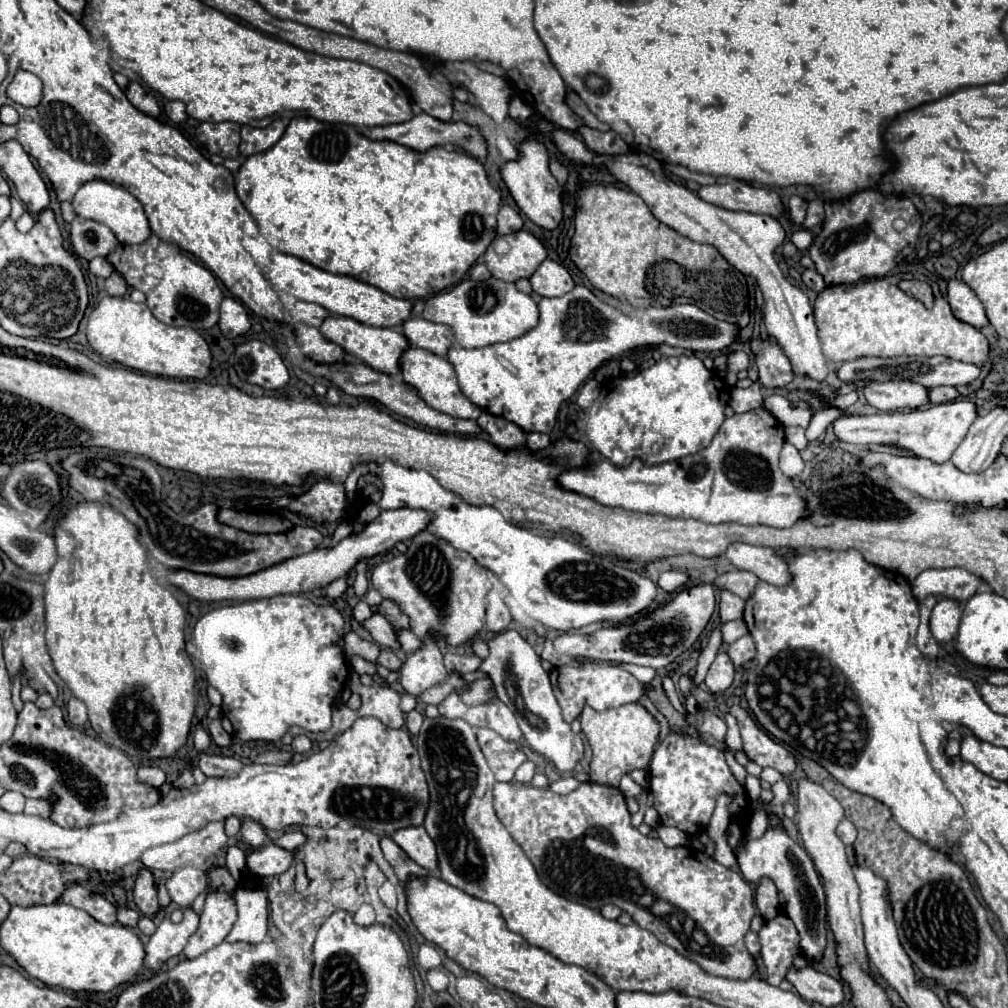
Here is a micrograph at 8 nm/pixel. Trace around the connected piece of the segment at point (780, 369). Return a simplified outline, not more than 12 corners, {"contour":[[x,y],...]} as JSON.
{"contour":[[752,341],[764,387],[784,387],[794,373],[778,343]]}

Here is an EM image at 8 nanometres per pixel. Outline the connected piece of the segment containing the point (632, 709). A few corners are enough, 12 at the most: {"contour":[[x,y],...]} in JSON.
{"contour":[[640,703],[586,705],[592,783],[646,769],[660,725]]}

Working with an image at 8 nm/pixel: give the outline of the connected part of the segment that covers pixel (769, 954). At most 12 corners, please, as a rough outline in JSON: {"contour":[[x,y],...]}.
{"contour":[[788,915],[760,929],[766,981],[780,985],[802,953]]}

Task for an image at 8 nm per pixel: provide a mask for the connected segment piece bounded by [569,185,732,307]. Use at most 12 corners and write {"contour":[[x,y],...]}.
{"contour":[[580,191],[569,255],[634,307],[654,263],[732,267],[660,223],[636,193]]}

